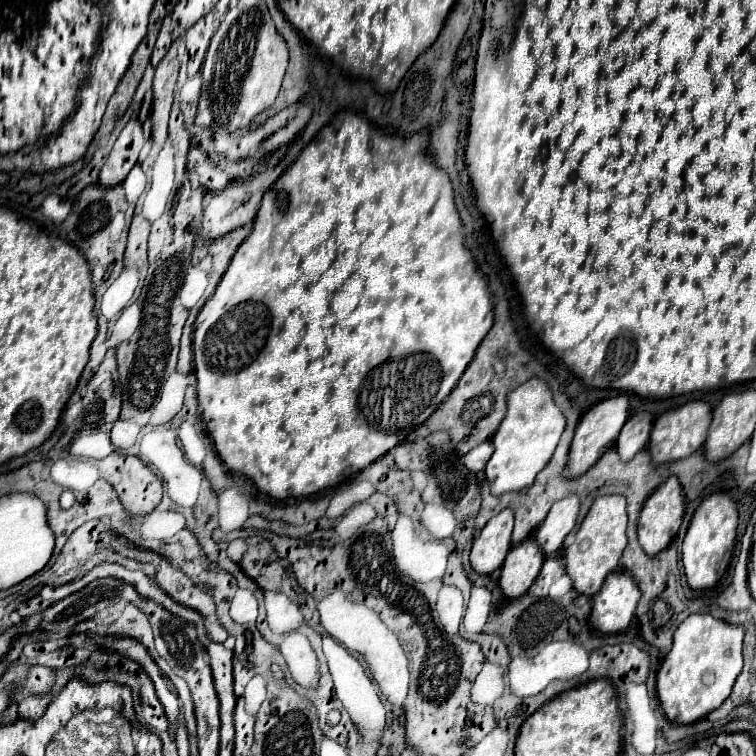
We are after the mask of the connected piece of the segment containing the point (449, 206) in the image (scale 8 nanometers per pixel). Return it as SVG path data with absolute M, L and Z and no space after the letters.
M341 112L337 120L325 126L315 136L315 140L301 152L295 164L287 172L283 172L273 188L263 196L253 232L235 252L215 294L205 302L195 320L193 354L197 396L203 420L207 424L207 432L215 442L215 450L221 456L225 468L229 468L229 472L247 476L259 492L275 500L309 498L323 490L337 488L339 484L373 464L377 458L385 456L391 448L405 442L413 428L419 428L449 396L449 392L455 388L457 380L465 372L467 364L471 362L477 346L493 326L491 292L487 280L477 270L473 256L463 246L463 224L453 202L453 188L449 176L445 170L435 166L433 158L423 152L429 140L427 132L419 132L417 136L411 136L407 140L393 134L389 136L381 130L371 130L369 154L361 162L357 162L353 156L345 154L351 136L347 134L347 128L345 140L339 138L343 134L337 134L341 126L347 126L349 118L355 120L355 114Z

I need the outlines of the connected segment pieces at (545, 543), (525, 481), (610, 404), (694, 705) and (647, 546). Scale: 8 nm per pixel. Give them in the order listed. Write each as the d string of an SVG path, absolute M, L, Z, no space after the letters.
M567 496L567 498L553 504L549 516L535 532L535 540L541 546L545 556L551 556L561 548L565 536L575 526L577 512L579 512L579 498L577 496Z
M531 378L513 390L507 398L507 416L503 418L497 434L493 436L495 452L487 462L485 476L491 486L493 496L503 496L507 492L519 492L533 484L535 476L551 460L555 446L563 434L565 416L561 408L553 402L549 386L543 380Z
M617 396L611 400L603 400L599 404L595 404L579 422L577 430L575 430L575 438L571 442L571 450L569 450L569 460L565 466L563 476L565 478L577 478L581 474L585 474L609 448L615 446L615 440L623 428L623 424L627 422L627 396Z
M691 614L689 618L685 618L679 624L679 628L675 630L675 636L673 636L673 648L665 656L665 660L657 672L657 698L659 698L661 708L669 722L693 724L693 722L705 718L715 708L719 708L721 702L725 702L725 698L731 694L731 688L743 668L743 656L741 656L743 636L745 636L745 630L741 626L717 620L709 614Z
M671 476L665 484L661 484L653 496L645 502L639 518L639 544L649 554L655 556L657 552L665 550L677 530L681 528L685 514L685 500L683 488L675 476Z

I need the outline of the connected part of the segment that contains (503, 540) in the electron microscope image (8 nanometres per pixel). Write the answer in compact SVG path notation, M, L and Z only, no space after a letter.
M507 508L493 516L487 526L479 532L471 548L471 568L477 574L493 574L501 568L509 548L511 548L513 512Z

